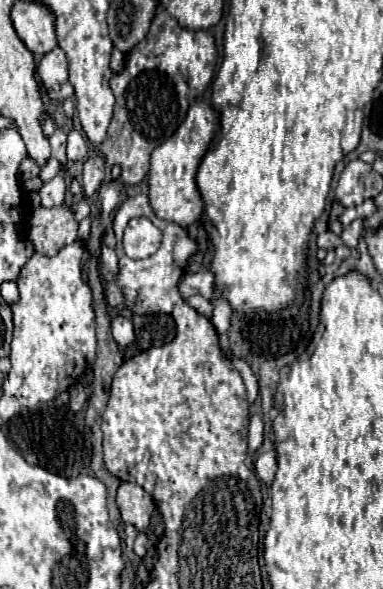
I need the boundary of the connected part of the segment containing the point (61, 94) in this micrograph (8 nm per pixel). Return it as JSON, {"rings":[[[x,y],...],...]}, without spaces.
{"rings":[[[59,47],[39,61],[37,75],[55,105],[61,105],[65,99],[73,97],[73,87],[67,79],[67,57]]]}

